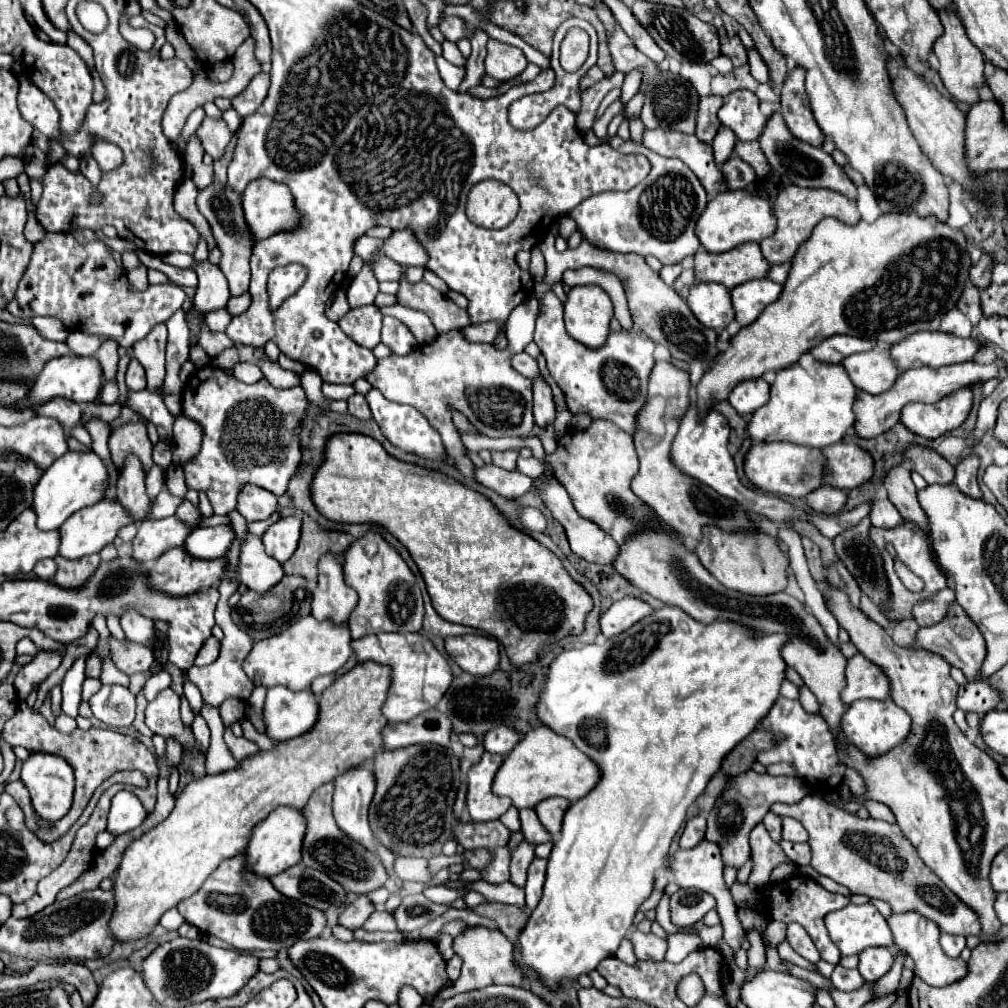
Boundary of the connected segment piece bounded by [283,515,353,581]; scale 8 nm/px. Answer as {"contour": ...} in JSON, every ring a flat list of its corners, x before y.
{"contour":[[303,515,299,547,293,553,293,557,283,563,283,569,289,575,301,575,309,581,317,581,319,557,325,553,343,555,351,543,353,543,351,535,327,531,319,527,313,519,309,519,309,515]]}

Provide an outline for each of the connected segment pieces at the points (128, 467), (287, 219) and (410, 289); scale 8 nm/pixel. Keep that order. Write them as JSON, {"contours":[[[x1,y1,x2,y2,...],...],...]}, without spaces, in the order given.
{"contours":[[[129,457,125,461,125,467,119,469,117,499,133,519,143,521,149,515,151,501,145,493,145,473,137,457]],[[257,179,249,183,241,201,249,233,255,241,293,227,293,197,285,185]],[[401,279,397,299,405,307,423,311,431,319,437,333,445,333,451,329,471,325,469,313,465,309,459,309,449,297,441,295,425,281,421,281,417,285,409,285,405,279]]]}

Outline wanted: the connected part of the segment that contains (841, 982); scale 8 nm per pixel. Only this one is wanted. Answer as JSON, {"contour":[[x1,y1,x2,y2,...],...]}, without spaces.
{"contour":[[835,965,835,971,831,975,831,981,841,991,855,991,855,989,859,989,865,983,857,969,845,969,841,965]]}

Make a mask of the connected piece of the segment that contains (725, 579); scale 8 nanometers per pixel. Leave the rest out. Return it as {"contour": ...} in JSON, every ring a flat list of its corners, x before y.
{"contour":[[705,527,703,539,695,549,703,567,727,589,741,591,745,595,773,595,787,587,789,559,781,551,775,537,761,535,723,535,717,527]]}

